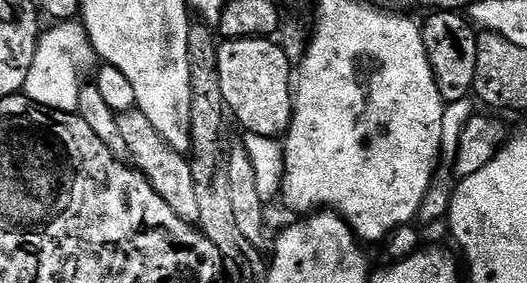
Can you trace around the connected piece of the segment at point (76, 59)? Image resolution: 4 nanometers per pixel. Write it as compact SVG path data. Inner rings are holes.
M76 19L54 23L46 27L37 39L35 58L27 74L24 95L44 108L53 108L57 112L76 113L79 106L79 94L83 87L81 72L85 72L95 61L93 43L85 32L84 24Z

